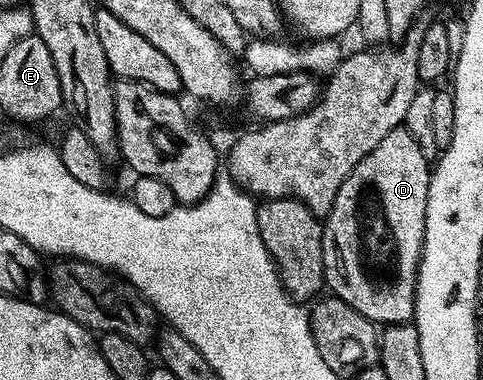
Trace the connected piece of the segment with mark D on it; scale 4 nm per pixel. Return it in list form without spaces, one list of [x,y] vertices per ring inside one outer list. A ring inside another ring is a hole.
[[[404,128],[387,132],[387,136],[383,136],[383,140],[379,140],[379,144],[375,144],[371,153],[363,160],[359,160],[359,164],[355,164],[355,168],[349,173],[347,180],[343,180],[343,184],[335,196],[335,204],[323,218],[323,229],[321,231],[323,236],[323,264],[325,265],[325,281],[328,289],[333,289],[330,291],[336,297],[342,298],[347,304],[351,304],[351,308],[355,308],[355,312],[363,312],[363,316],[367,316],[367,320],[380,324],[382,327],[399,326],[413,322],[413,309],[417,299],[417,269],[421,263],[421,249],[425,239],[425,213],[427,212],[430,173],[431,162],[424,158],[419,144],[415,142],[415,137],[412,136],[411,132]]]

